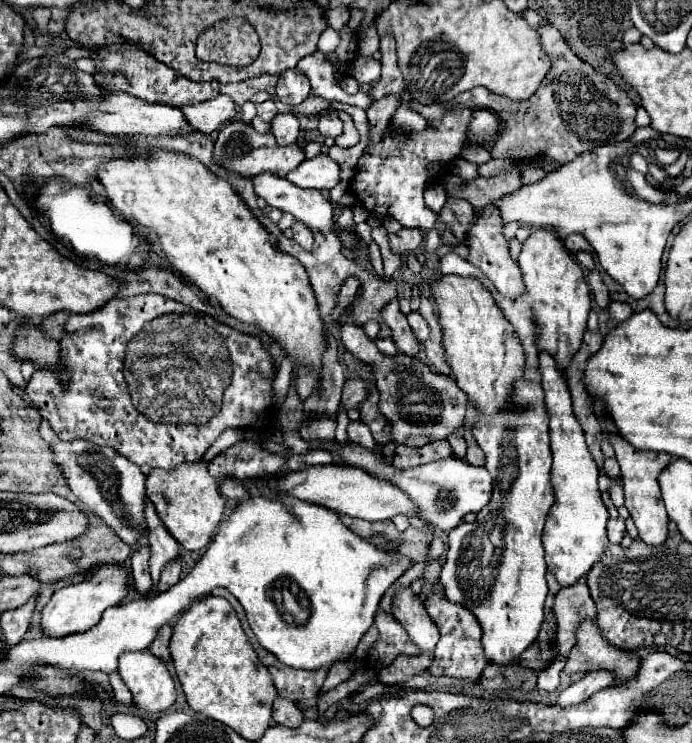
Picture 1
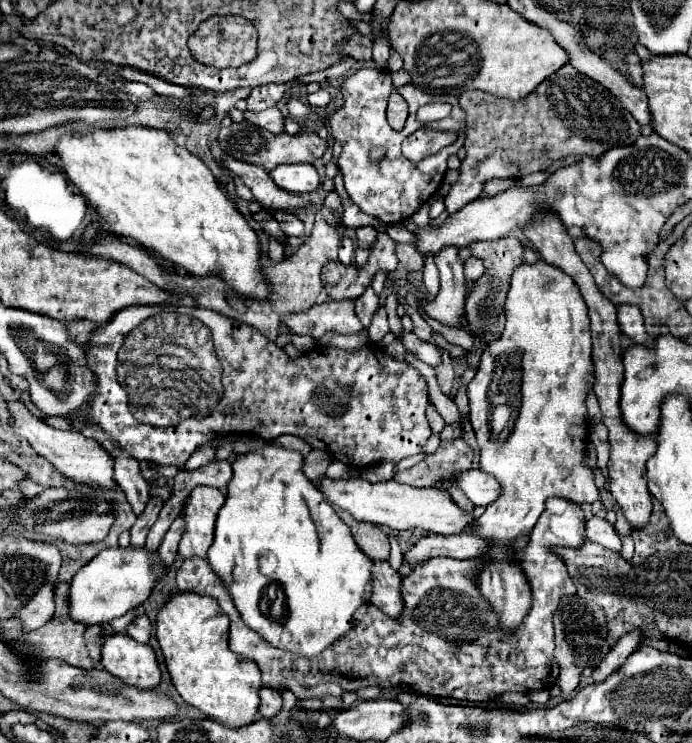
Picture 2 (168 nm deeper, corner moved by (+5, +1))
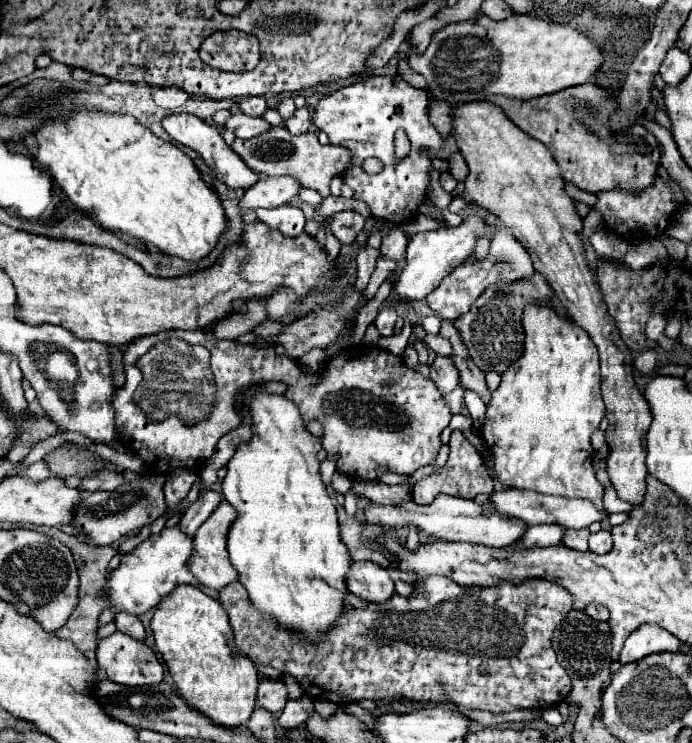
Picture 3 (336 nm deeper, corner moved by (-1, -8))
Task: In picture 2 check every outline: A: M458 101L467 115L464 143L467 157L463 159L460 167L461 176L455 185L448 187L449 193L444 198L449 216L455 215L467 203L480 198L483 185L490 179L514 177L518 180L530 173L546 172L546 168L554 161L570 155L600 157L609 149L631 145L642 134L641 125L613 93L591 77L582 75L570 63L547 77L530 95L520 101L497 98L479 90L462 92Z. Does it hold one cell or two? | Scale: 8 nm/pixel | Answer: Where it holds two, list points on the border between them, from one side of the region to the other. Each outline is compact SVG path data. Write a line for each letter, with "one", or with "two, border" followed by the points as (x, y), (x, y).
A: one

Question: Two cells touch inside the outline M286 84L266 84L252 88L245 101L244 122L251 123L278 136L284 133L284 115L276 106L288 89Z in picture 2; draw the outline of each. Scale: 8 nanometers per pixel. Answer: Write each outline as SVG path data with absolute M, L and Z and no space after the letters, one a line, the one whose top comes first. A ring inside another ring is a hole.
M266 84L258 88L252 88L245 101L248 111L260 112L270 107L276 107L277 103L283 99L285 91L288 89L286 84Z
M277 106L260 112L244 111L244 122L251 123L260 127L260 129L265 129L275 136L284 133L284 119L283 113Z

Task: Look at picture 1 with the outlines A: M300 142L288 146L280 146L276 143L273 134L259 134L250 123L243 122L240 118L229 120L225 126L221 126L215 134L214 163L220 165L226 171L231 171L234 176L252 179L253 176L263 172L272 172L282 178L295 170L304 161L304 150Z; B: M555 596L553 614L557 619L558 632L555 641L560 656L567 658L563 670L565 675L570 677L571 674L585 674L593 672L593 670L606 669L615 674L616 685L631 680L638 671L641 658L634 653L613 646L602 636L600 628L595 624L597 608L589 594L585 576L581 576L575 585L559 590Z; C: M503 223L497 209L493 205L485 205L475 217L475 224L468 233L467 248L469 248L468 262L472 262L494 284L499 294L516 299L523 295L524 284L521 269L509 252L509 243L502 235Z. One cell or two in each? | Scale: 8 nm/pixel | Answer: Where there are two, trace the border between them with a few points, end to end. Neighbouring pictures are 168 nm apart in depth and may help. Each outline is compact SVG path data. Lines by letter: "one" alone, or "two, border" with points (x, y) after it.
A: one
B: two, border (594, 621), (585, 620), (576, 628), (576, 642), (567, 655), (567, 659)
C: one

